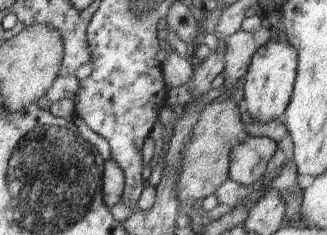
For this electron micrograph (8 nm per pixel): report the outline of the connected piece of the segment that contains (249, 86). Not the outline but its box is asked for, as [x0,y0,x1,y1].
[243,38,297,123]

